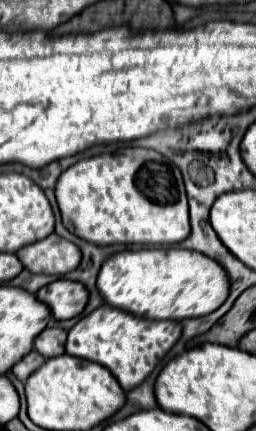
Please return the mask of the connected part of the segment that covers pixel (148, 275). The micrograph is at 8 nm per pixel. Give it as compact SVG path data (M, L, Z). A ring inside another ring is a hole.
M152 248L124 250L110 256L98 274L98 290L106 304L150 320L200 318L224 304L230 278L212 258L196 250Z

